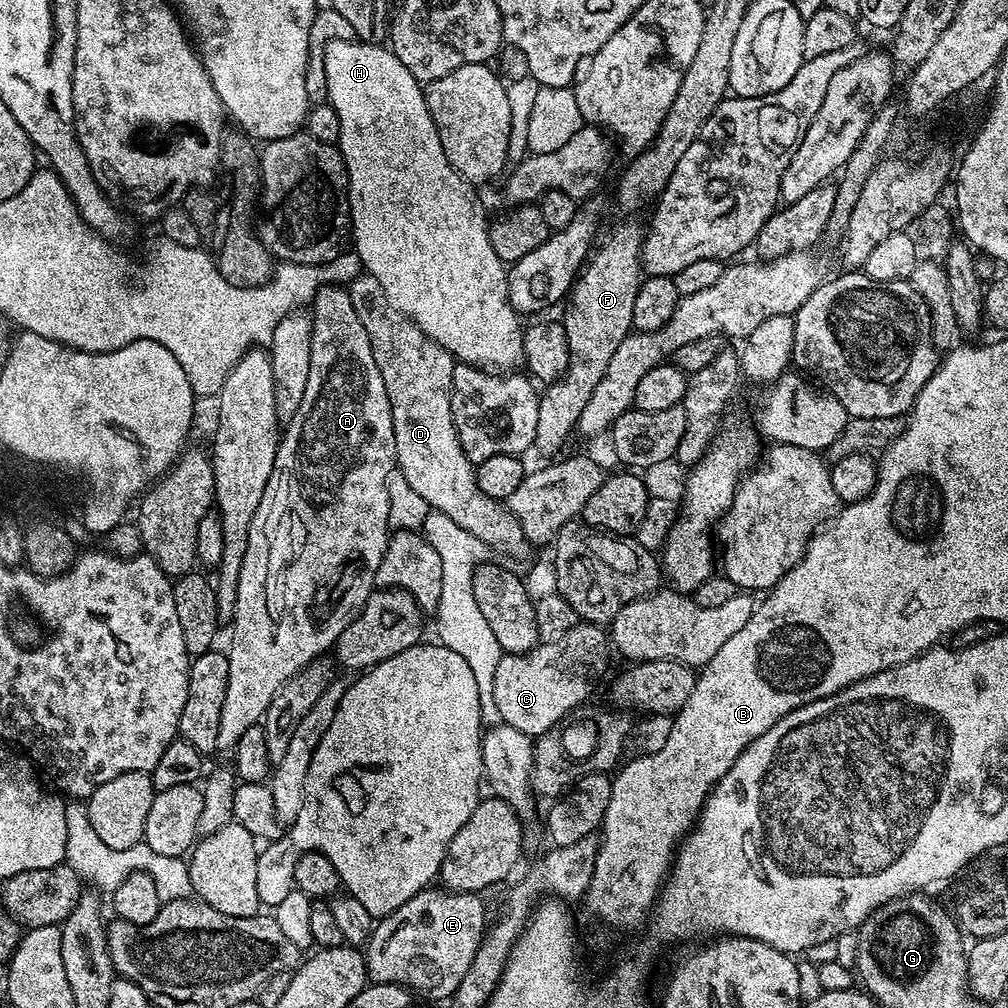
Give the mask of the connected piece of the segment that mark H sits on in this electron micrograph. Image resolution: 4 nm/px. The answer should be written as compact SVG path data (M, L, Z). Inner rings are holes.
M332 40L326 46L326 82L328 83L327 103L338 110L340 123L339 150L344 155L344 165L348 171L348 209L352 212L351 243L358 258L364 263L364 272L373 276L386 290L388 300L406 318L410 318L418 330L426 333L431 340L438 342L449 354L461 364L473 364L475 368L491 370L497 374L508 374L519 369L524 363L524 328L520 324L521 317L508 302L508 268L505 261L494 254L494 246L488 237L489 217L484 217L484 204L472 181L464 180L450 166L446 158L446 150L442 150L442 138L438 138L438 130L434 126L434 118L430 118L430 110L426 106L425 89L419 80L398 62L391 47L379 44L366 44L355 40Z

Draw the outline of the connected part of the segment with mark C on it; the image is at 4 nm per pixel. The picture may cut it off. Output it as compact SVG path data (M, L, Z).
M578 622L556 641L540 643L522 655L501 655L494 672L494 704L501 723L533 738L551 731L589 696L592 686L603 676L608 666L608 648L610 652L610 638L601 625Z

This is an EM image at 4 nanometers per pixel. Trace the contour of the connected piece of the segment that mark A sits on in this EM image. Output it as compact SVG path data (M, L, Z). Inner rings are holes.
M328 284L326 287L316 291L316 297L313 298L310 305L310 315L312 318L310 378L306 378L306 394L302 398L302 406L298 406L294 418L287 421L286 427L279 437L276 445L276 457L274 458L274 470L270 474L270 482L266 482L266 490L262 490L262 502L258 502L258 510L254 510L254 522L250 522L250 534L246 538L246 556L242 558L242 574L238 578L236 609L230 621L230 627L232 627L232 645L226 648L226 655L230 662L230 674L226 682L226 702L222 702L222 719L218 722L218 749L220 750L226 750L226 748L228 748L228 750L235 749L238 738L242 738L243 732L250 730L250 726L254 726L263 721L270 702L276 697L281 686L290 678L294 678L294 674L298 674L307 664L311 664L313 660L323 657L325 655L324 651L326 651L327 648L329 651L329 649L335 645L336 639L342 634L342 630L346 630L346 626L350 626L350 622L354 622L359 618L361 610L364 609L366 602L372 597L372 593L377 587L376 575L378 574L378 566L382 562L382 554L386 554L386 546L388 545L388 537L390 535L390 525L388 522L390 498L386 494L386 478L390 478L390 474L396 468L396 443L394 442L394 422L392 421L392 411L390 410L390 398L386 394L386 386L382 382L382 374L374 362L374 350L370 350L370 338L362 326L362 321L358 319L358 310L354 310L354 306L350 302L350 294L348 293L347 287L338 284Z

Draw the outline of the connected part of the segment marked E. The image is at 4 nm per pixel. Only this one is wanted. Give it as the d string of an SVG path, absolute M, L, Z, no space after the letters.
M432 886L410 898L410 902L398 906L398 910L385 916L372 929L366 945L367 979L373 984L401 984L417 997L429 996L432 1000L447 1001L462 978L466 978L466 970L470 970L474 954L478 954L484 943L489 923L484 898L475 892L449 892Z

